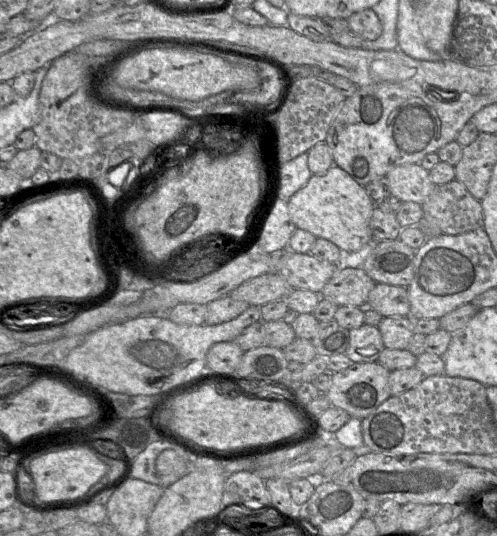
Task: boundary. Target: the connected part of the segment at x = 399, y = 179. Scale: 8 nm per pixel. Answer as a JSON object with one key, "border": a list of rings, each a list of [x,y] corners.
{"border":[[[420,164],[397,166],[387,173],[386,178],[391,196],[402,202],[415,202],[421,205],[435,187],[429,171]]]}

